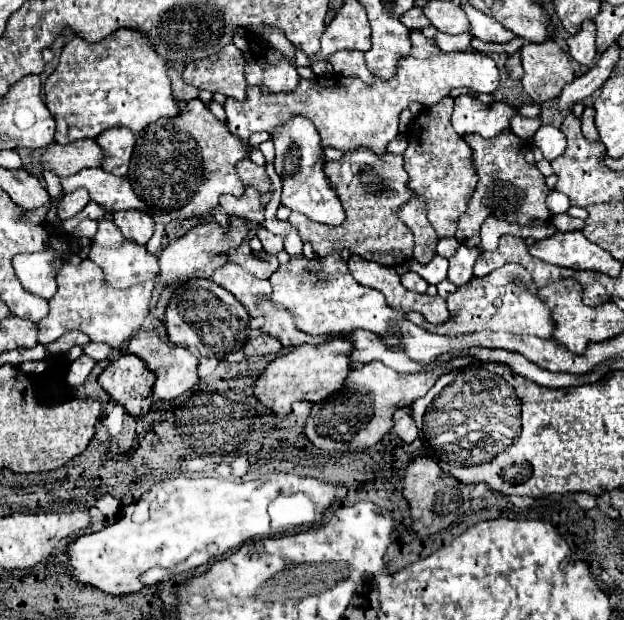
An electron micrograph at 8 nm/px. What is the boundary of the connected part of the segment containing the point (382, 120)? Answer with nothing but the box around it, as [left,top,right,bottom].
[224,32,500,156]

